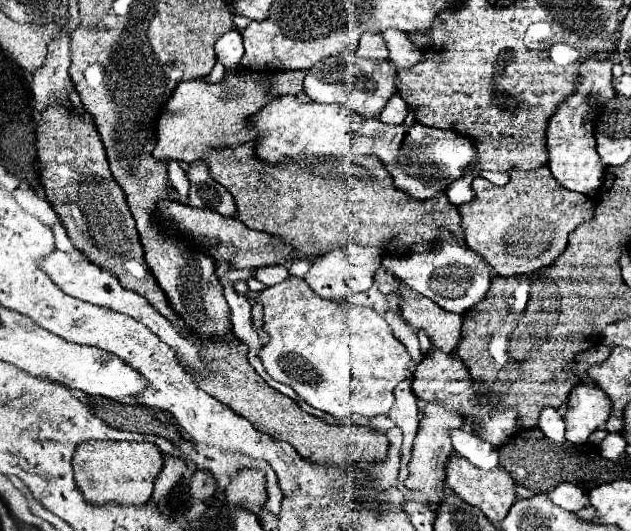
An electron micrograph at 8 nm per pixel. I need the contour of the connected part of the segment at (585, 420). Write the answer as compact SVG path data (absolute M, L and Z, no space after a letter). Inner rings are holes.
M584 385L574 387L568 399L568 411L564 415L566 439L576 445L586 443L594 429L604 427L610 411L612 401L602 389L590 389Z

